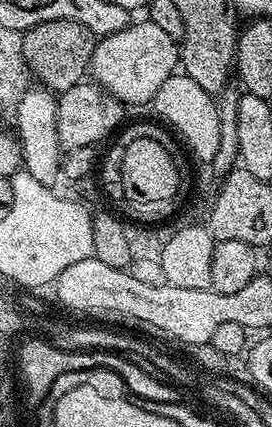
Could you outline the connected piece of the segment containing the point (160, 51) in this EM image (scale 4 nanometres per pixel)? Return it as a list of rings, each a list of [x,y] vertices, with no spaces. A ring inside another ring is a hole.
[[[142,18],[139,24],[138,21],[131,22],[127,28],[120,30],[116,34],[101,37],[95,43],[88,72],[93,83],[97,84],[105,92],[109,92],[111,96],[116,97],[123,106],[130,106],[130,104],[149,105],[153,101],[156,90],[160,90],[160,86],[164,86],[164,82],[168,82],[168,78],[175,75],[179,64],[180,48],[175,40],[168,38],[168,33],[160,30],[160,26],[156,26],[148,18]]]

